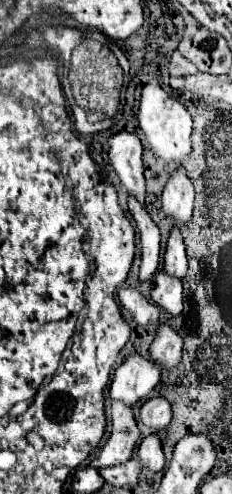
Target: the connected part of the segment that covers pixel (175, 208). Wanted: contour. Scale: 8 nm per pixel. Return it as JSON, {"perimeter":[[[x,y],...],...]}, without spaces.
{"perimeter":[[[180,165],[168,179],[162,191],[162,209],[176,223],[190,223],[194,207],[194,185],[188,179],[184,165]]]}

